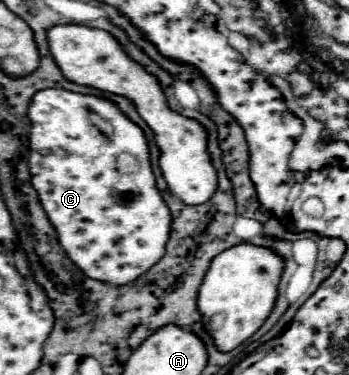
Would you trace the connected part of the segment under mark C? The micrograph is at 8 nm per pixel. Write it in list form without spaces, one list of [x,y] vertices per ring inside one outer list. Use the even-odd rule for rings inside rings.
[[[46,88],[36,92],[28,108],[28,118],[32,122],[28,158],[32,186],[36,188],[40,202],[58,232],[60,246],[68,252],[72,262],[94,280],[118,286],[134,282],[152,268],[160,256],[164,256],[172,224],[172,214],[156,188],[144,130],[112,100],[94,94],[76,94],[64,88]],[[124,152],[136,158],[136,172],[124,174],[118,168],[118,156]]]

